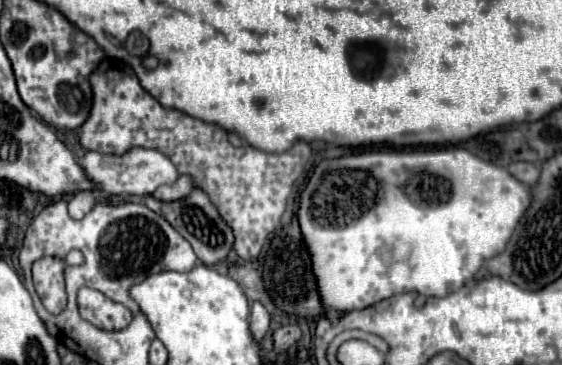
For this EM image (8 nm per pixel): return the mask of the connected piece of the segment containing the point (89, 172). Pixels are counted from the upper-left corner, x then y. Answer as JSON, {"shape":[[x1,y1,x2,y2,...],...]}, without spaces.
{"shape":[[134,147,120,157,88,151,82,159,82,169,98,189,106,193,124,193,124,195,150,195,160,185,170,185,178,179,176,167,166,155,162,155,156,149,142,149,142,147]]}

